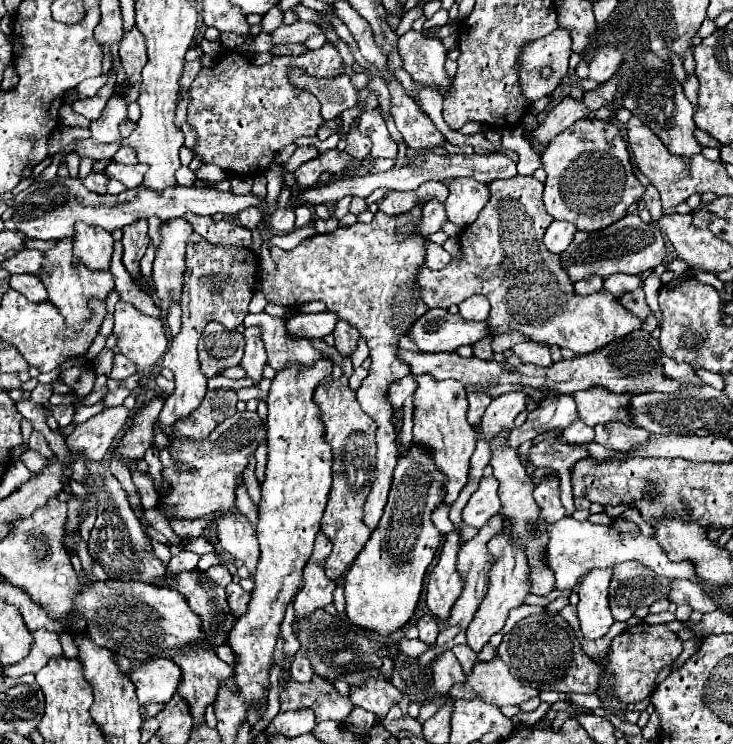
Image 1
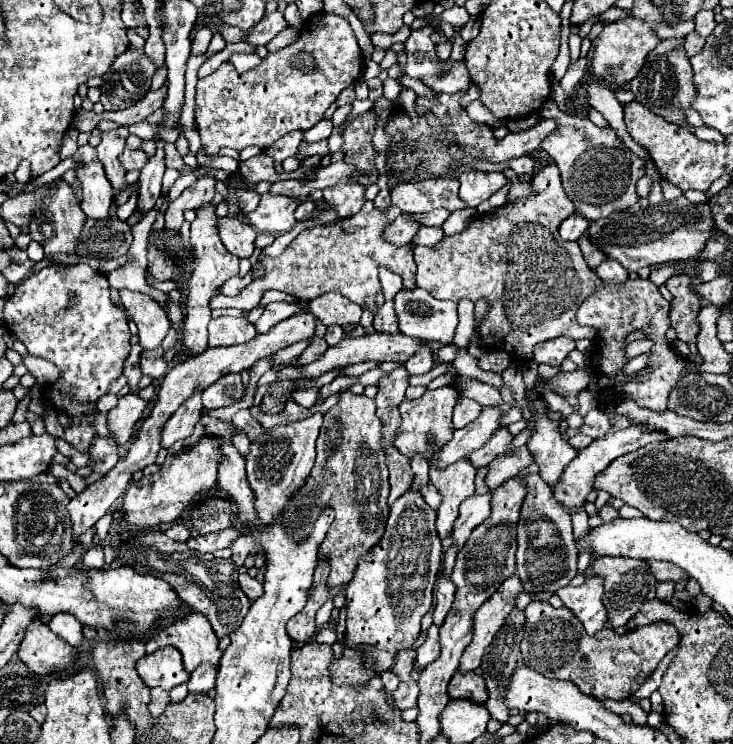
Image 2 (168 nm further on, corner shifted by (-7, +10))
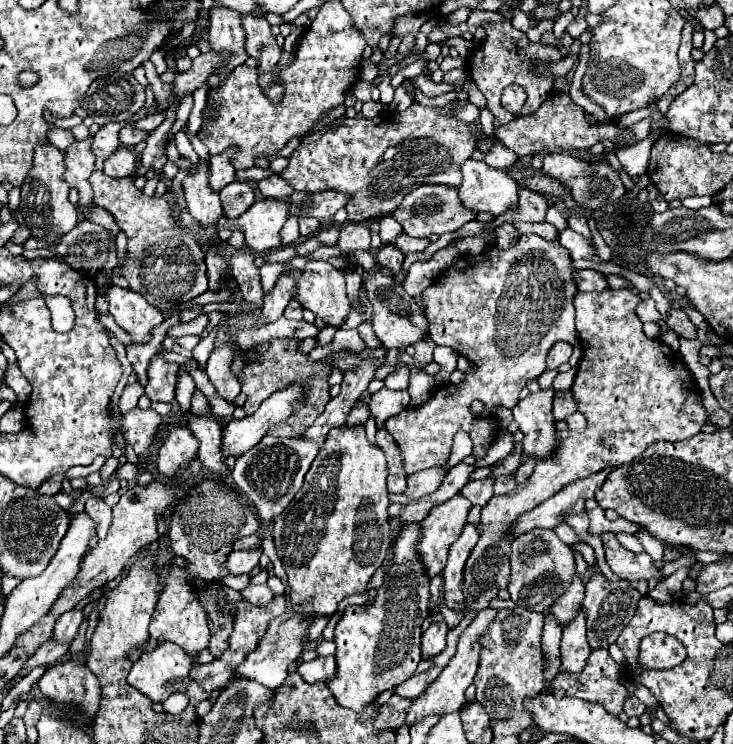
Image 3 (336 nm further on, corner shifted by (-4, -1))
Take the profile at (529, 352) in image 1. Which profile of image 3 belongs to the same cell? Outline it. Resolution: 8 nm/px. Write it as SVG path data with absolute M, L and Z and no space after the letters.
M556 342L556 344L550 348L548 356L546 356L546 366L548 366L548 370L558 370L560 364L564 364L564 362L570 360L570 354L572 354L572 346L570 346L570 344L566 344L566 342Z

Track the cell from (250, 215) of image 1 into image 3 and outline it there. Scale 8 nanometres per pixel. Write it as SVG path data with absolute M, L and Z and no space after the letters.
M238 180L220 190L220 200L226 218L238 218L256 202L252 188L246 182L238 182Z

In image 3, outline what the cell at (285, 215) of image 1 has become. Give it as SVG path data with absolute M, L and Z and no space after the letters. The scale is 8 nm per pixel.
M260 200L254 202L248 212L228 220L246 236L246 246L258 254L280 246L280 230L288 218L288 202L284 200Z

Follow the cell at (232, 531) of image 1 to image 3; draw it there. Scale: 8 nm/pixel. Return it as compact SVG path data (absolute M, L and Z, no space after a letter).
M192 414L188 428L192 430L192 434L200 440L200 448L198 448L198 458L202 460L202 464L214 472L214 476L218 478L228 478L230 476L230 468L224 464L226 456L220 450L220 442L222 442L222 428L216 424L216 420L210 418L202 418Z

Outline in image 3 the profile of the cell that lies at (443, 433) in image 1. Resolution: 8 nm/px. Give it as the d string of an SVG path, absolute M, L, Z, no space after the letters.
M458 492L452 500L432 508L430 516L422 520L418 552L424 560L428 576L442 572L448 558L448 546L460 536L470 506L472 504L468 504L468 500L464 500L464 496Z

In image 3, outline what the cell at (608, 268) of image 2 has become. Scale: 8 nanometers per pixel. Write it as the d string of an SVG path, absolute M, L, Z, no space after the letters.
M580 270L576 272L576 284L584 292L604 292L608 290L608 280L598 270Z

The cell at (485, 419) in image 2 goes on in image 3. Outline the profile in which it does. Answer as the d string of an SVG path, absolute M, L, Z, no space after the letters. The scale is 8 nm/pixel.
M436 466L436 468L428 468L428 470L420 470L412 476L408 476L408 488L406 488L406 496L408 498L424 498L430 496L432 492L436 492L436 488L440 488L440 480L444 480L448 468L444 466Z

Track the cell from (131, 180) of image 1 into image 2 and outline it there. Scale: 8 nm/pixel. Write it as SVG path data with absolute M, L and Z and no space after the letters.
M127 149L119 155L119 161L121 161L125 171L143 169L143 165L147 163L147 153L143 149Z

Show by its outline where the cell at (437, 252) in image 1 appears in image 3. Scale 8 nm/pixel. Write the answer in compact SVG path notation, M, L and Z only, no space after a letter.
M400 234L396 238L396 246L404 252L404 254L412 254L412 252L424 252L430 246L428 238L410 238L408 234Z

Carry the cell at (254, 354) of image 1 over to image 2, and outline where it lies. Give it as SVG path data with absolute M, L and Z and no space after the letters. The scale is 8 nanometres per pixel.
M279 301L279 303L269 303L263 311L263 315L257 319L255 327L259 333L265 333L269 331L273 325L277 325L279 321L295 315L299 311L297 305L291 305L291 303L285 303L285 301Z

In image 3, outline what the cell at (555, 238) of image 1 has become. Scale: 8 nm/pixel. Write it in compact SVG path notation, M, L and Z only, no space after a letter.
M572 228L562 230L558 240L560 240L560 244L562 244L564 248L568 248L568 250L570 250L572 260L580 260L580 258L592 260L592 258L594 258L594 254L592 254L592 244L590 244L584 236L576 234Z

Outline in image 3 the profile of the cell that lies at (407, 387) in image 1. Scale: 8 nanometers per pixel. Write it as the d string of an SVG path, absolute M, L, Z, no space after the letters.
M424 340L424 342L414 344L414 350L416 350L416 354L414 354L414 366L418 370L422 370L426 364L432 362L432 350L434 350L434 346L436 344L432 340Z

